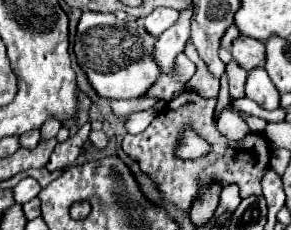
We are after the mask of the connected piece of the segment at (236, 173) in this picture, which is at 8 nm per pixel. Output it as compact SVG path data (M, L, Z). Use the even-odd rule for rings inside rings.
M184 91L172 101L151 121L151 124L143 133L139 135L125 135L121 147L123 151L139 163L141 171L153 181L153 185L161 191L163 199L177 205L177 209L189 213L193 203L199 199L203 189L209 189L213 183L219 183L219 187L227 187L235 183L239 187L239 195L251 197L251 195L263 195L261 193L261 179L263 171L269 169L269 159L271 159L271 147L267 139L261 133L249 133L247 137L239 141L229 141L221 133L217 133L213 123L213 114L217 105L217 98L204 98L196 92ZM185 123L193 123L199 133L211 143L211 153L193 159L193 161L183 161L175 157L175 139L179 133L179 127Z

